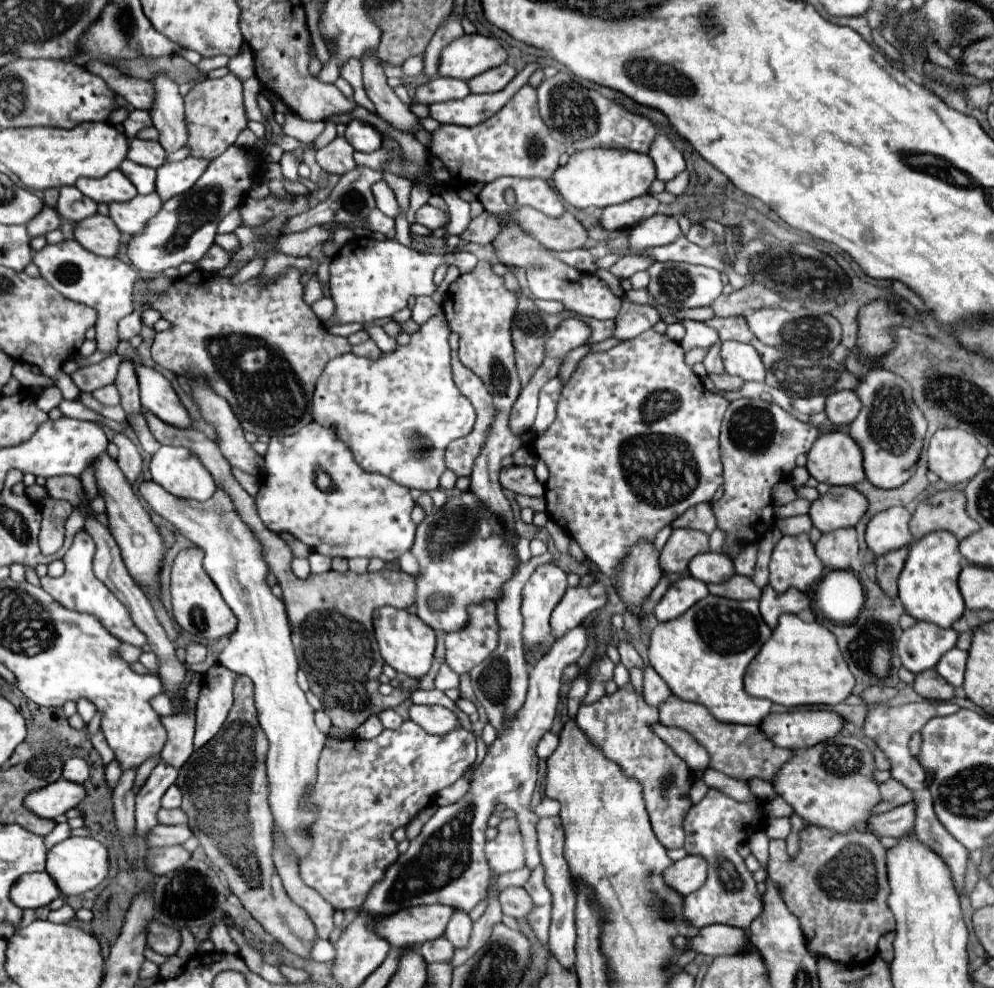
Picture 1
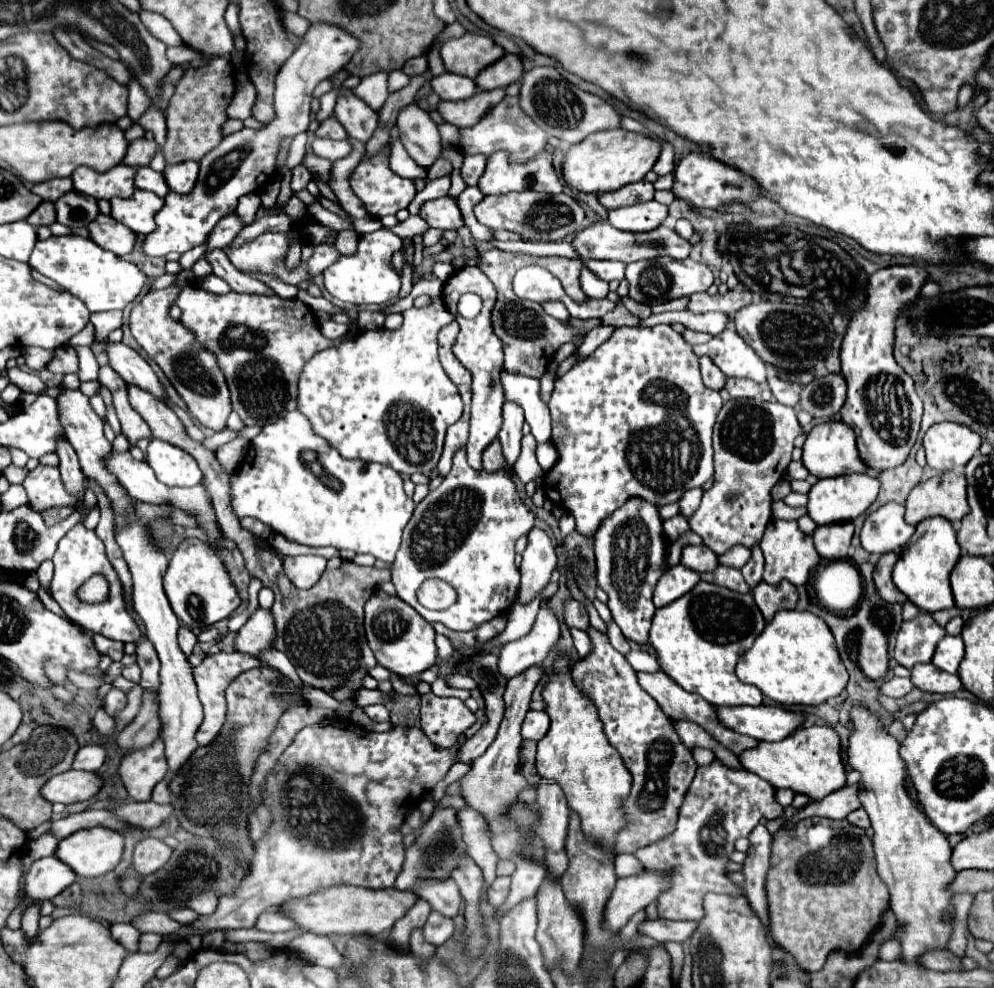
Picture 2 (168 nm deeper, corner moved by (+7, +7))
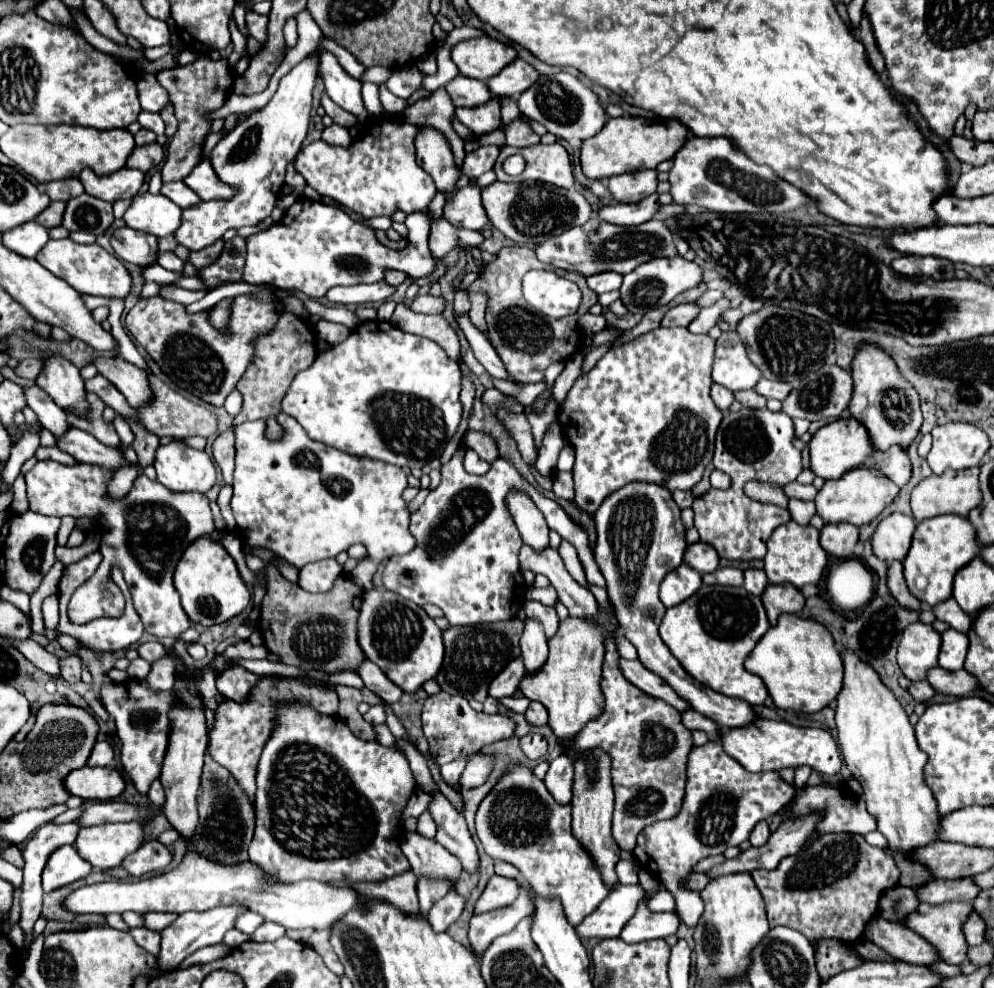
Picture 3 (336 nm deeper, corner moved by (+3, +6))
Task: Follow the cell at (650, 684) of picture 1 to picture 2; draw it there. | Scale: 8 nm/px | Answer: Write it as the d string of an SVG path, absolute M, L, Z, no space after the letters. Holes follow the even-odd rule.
M629 650L625 654L625 658L633 666L633 670L649 670L649 672L653 672L653 670L659 668L657 658L647 654L647 652L641 652L641 650Z

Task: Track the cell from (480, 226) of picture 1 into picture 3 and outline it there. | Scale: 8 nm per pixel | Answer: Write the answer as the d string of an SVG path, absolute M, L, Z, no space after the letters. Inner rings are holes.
M523 181L523 183L491 183L481 191L483 207L495 229L505 233L511 241L537 247L537 243L561 235L569 227L579 227L591 217L591 205L575 189L561 189L549 183Z

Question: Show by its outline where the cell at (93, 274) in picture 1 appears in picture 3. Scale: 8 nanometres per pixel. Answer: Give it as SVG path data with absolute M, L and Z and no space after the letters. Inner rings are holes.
M67 239L59 241L49 241L35 257L47 271L51 271L55 277L67 281L73 289L87 293L87 295L97 295L97 297L111 297L111 299L125 299L133 287L133 279L125 265L107 253L101 245L81 245Z

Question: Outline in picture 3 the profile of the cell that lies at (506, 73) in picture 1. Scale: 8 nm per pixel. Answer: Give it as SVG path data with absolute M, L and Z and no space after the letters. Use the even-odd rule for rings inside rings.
M515 59L501 71L501 75L495 75L487 81L487 87L497 97L517 97L527 87L531 87L539 79L539 73L523 59Z

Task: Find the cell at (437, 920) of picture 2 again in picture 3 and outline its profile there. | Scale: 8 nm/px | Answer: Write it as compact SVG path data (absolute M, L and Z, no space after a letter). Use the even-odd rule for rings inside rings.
M449 891L445 895L445 899L437 901L437 905L433 905L431 911L427 913L427 921L433 927L433 931L437 931L437 933L447 931L449 925L453 925L459 919L463 905L465 903L457 891Z

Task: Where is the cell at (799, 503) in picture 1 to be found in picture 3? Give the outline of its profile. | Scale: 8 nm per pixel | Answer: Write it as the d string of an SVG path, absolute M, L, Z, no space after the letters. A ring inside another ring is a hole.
M789 499L789 513L791 519L807 525L809 519L815 515L815 503L813 501L801 501L801 499Z

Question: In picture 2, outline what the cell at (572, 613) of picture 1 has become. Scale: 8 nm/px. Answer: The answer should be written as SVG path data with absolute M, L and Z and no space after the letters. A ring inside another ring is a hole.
M543 598L533 630L527 636L505 644L499 650L497 662L499 676L511 680L529 666L541 664L557 640L559 640L559 622L555 614L549 610L549 602Z

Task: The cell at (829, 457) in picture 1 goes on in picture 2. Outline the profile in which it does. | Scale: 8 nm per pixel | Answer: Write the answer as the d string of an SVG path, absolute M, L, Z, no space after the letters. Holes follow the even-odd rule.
M829 420L829 422L821 422L821 424L813 426L813 430L807 434L807 440L803 444L803 464L817 478L831 478L831 476L843 476L843 474L853 474L853 472L879 476L877 470L873 470L861 462L853 428L847 426L845 422L837 422L837 420Z

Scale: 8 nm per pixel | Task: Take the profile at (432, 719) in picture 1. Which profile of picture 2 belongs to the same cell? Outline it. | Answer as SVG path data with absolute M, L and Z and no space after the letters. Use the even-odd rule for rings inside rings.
M429 692L423 694L421 700L423 732L439 750L453 748L465 734L465 730L477 722L475 712L471 712L459 698L441 698Z

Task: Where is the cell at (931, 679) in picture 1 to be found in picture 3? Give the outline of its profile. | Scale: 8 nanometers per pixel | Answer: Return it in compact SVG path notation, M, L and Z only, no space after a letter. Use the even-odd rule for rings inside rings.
M933 667L933 671L929 671L927 675L929 685L943 695L955 695L955 697L963 697L967 693L971 693L973 689L977 689L977 679L967 673L965 669L961 671L945 671L941 667Z

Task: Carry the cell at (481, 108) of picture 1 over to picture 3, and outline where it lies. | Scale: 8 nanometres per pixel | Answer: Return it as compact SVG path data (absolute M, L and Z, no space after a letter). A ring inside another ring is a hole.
M499 97L489 99L485 105L479 107L457 107L455 109L455 117L473 133L483 135L485 131L491 133L499 123L501 123L501 115L499 115Z

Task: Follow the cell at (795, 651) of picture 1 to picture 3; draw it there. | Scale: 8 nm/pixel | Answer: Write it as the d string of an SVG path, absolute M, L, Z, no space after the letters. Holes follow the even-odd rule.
M781 615L777 625L771 627L761 637L761 641L755 645L755 649L745 659L745 669L749 673L761 677L771 699L775 701L775 705L779 709L793 709L793 711L805 711L805 713L821 711L823 707L827 707L835 701L835 697L839 695L841 685L843 685L843 659L835 645L833 635L829 635L825 625L821 625L819 621L805 619L799 615Z

